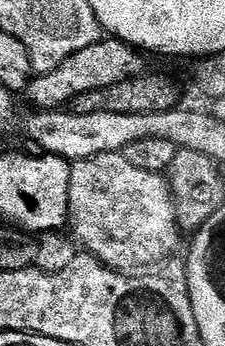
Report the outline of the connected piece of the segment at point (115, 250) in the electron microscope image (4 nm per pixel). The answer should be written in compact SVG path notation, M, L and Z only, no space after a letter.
M123 153L97 157L90 163L79 163L71 171L71 190L67 208L69 229L75 232L74 240L101 264L118 273L130 274L130 269L147 269L159 265L175 253L181 230L175 218L175 198L171 195L168 178L150 169L133 167Z

